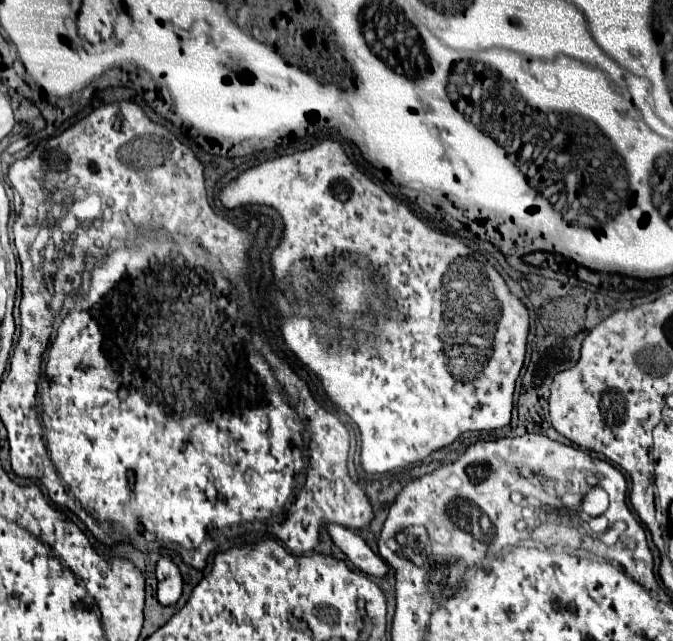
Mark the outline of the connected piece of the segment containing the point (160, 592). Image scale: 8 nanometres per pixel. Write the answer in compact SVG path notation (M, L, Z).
M161 556L157 562L157 600L163 606L171 606L179 600L183 590L183 578L171 556Z

